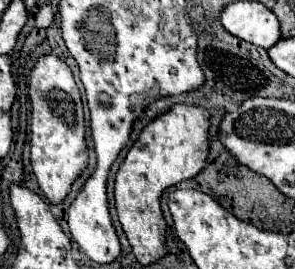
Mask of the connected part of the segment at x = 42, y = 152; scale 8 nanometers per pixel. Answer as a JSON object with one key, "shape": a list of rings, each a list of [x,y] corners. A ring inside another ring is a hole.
{"shape":[[[52,53],[42,55],[30,71],[30,103],[32,103],[32,119],[30,119],[32,171],[48,201],[60,203],[68,195],[74,179],[86,167],[88,151],[84,143],[84,111],[82,111],[80,89],[74,81],[70,67]]]}

